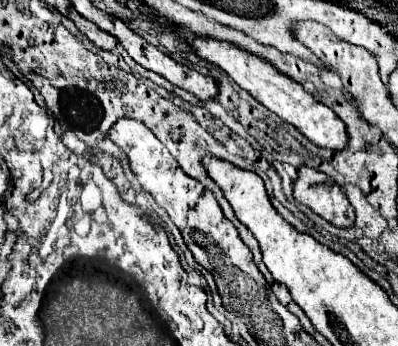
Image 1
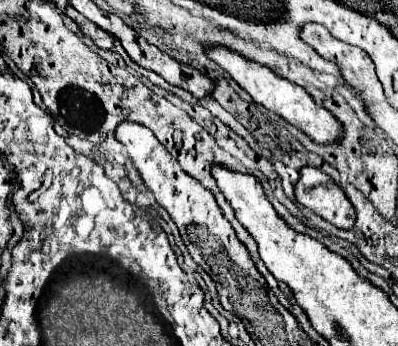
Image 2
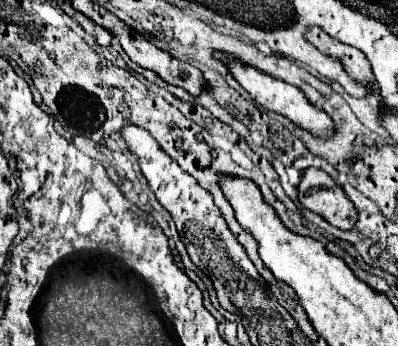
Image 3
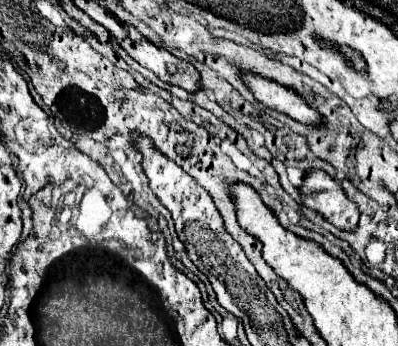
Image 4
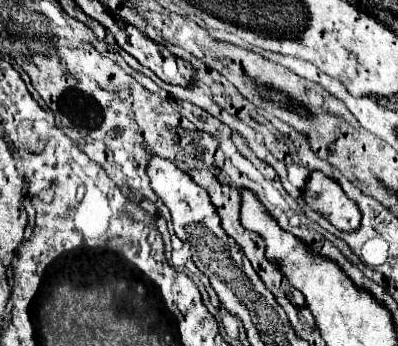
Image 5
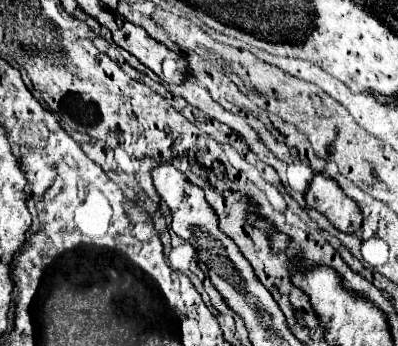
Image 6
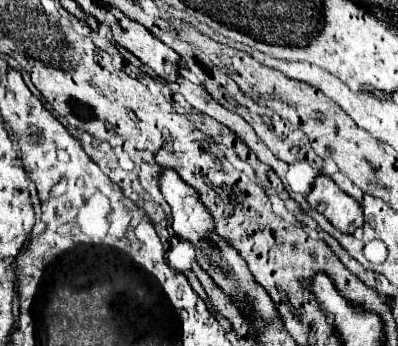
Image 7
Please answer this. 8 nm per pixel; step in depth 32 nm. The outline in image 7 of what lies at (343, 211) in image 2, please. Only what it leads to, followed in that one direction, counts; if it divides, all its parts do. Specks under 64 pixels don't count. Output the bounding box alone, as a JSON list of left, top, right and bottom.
[308,174,364,234]

